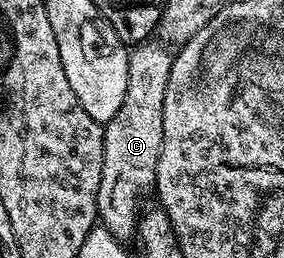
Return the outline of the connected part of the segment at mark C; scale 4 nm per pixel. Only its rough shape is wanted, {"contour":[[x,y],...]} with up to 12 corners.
{"contour":[[169,46],[130,51],[104,124],[101,226],[137,232],[164,141]]}

